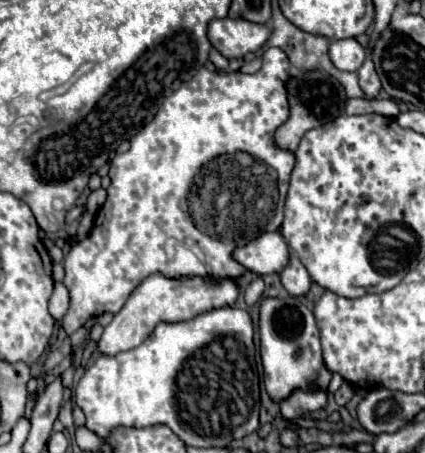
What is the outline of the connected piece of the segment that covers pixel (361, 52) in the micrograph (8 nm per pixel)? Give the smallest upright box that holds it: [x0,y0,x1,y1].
[329,38,367,72]

